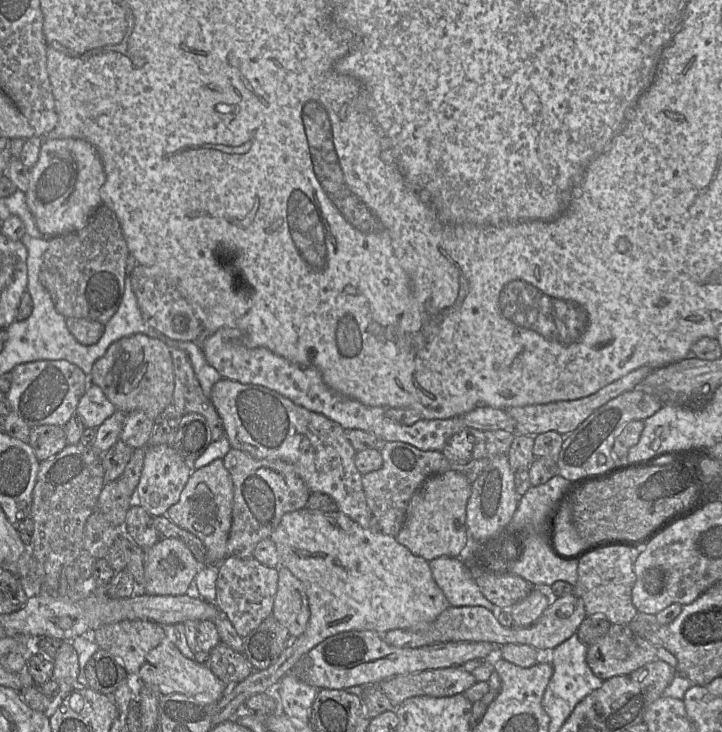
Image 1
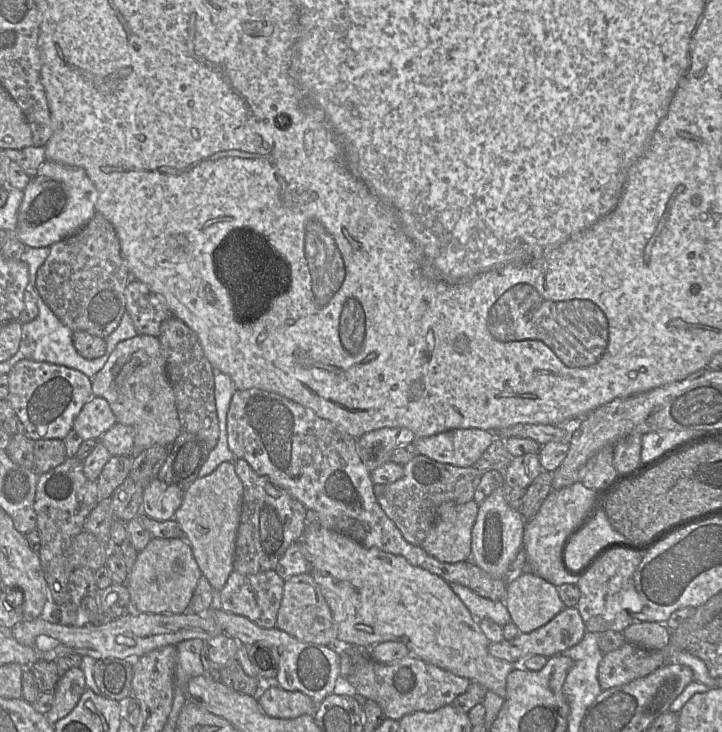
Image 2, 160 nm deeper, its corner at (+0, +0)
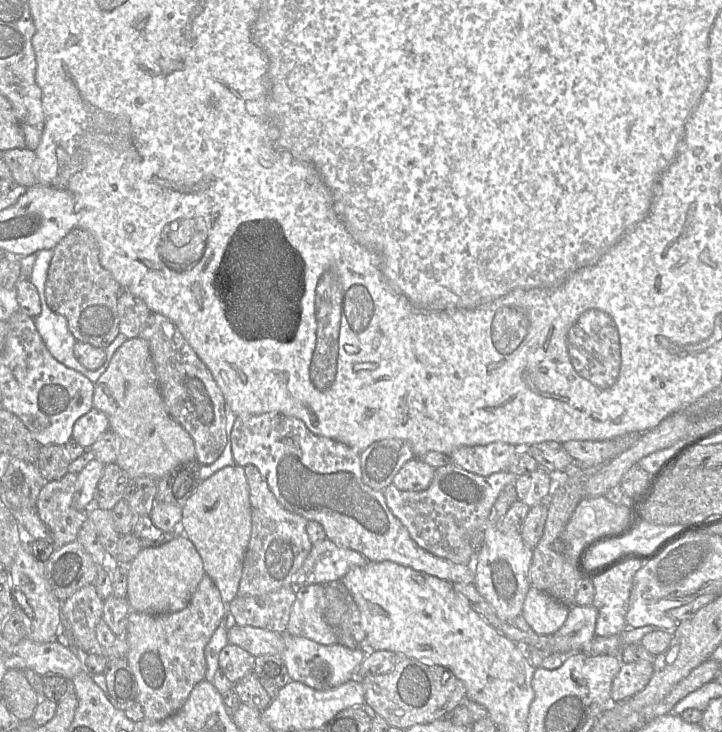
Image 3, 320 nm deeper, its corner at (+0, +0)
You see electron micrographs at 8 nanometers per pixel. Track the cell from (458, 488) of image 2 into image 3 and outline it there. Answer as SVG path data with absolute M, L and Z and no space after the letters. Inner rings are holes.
M448 464L435 469L431 484L423 491L402 491L391 484L381 492L383 492L388 508L406 527L410 537L418 546L453 563L473 565L476 553L471 545L472 532L477 529L483 529L484 532L491 509L500 492L507 485L514 485L517 478L516 474L508 471L481 476L455 464Z

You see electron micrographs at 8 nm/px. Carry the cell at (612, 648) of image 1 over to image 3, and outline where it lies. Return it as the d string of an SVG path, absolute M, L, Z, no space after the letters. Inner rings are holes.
M638 661L622 664L612 683L612 702L626 700L642 691L649 683L653 672L653 662Z

